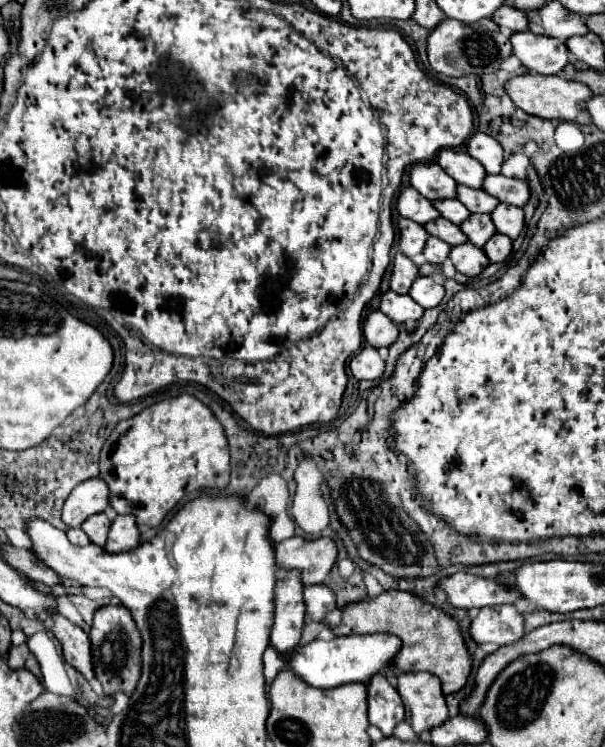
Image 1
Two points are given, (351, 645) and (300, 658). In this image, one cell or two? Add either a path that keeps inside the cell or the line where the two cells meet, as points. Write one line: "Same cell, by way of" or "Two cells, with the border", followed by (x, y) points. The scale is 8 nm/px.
Same cell, by way of (344, 651), (306, 665)

